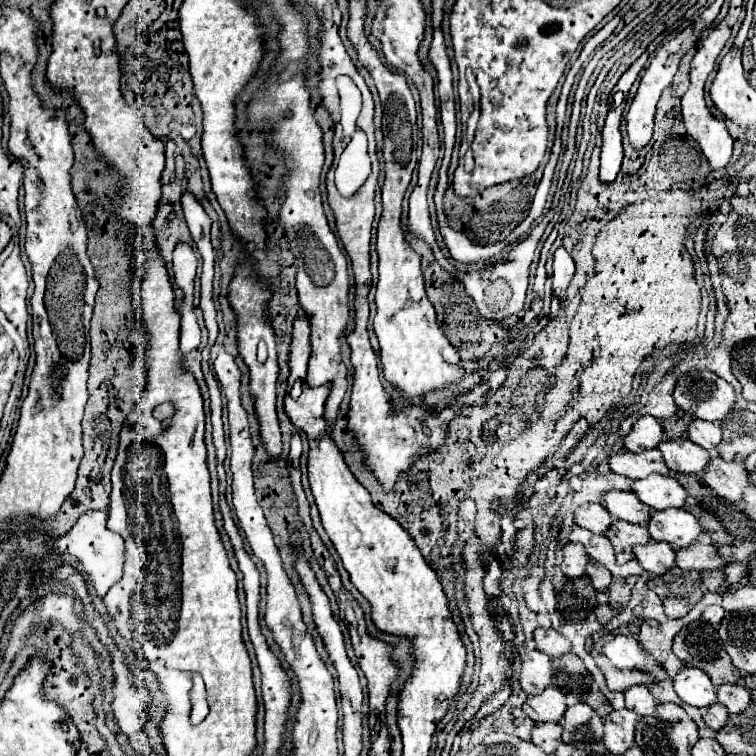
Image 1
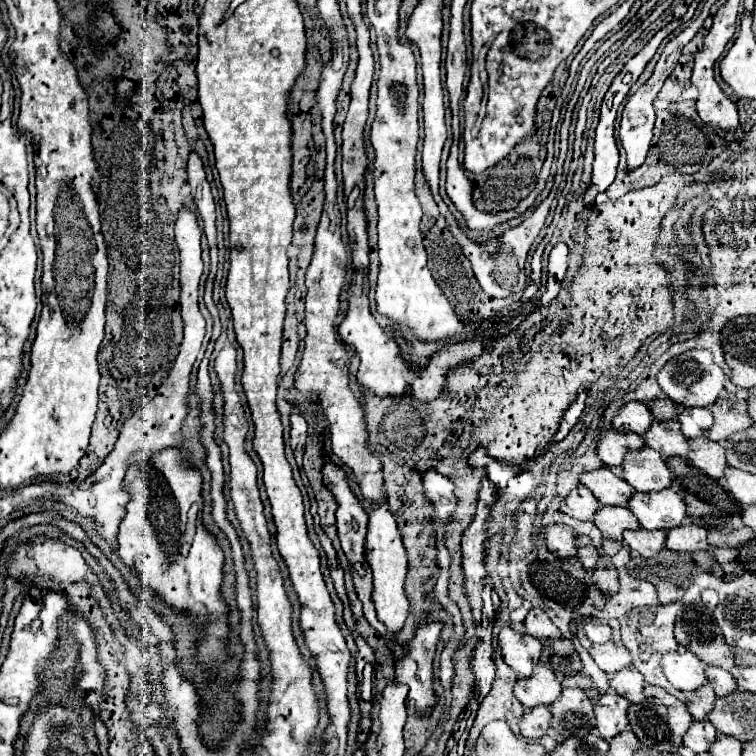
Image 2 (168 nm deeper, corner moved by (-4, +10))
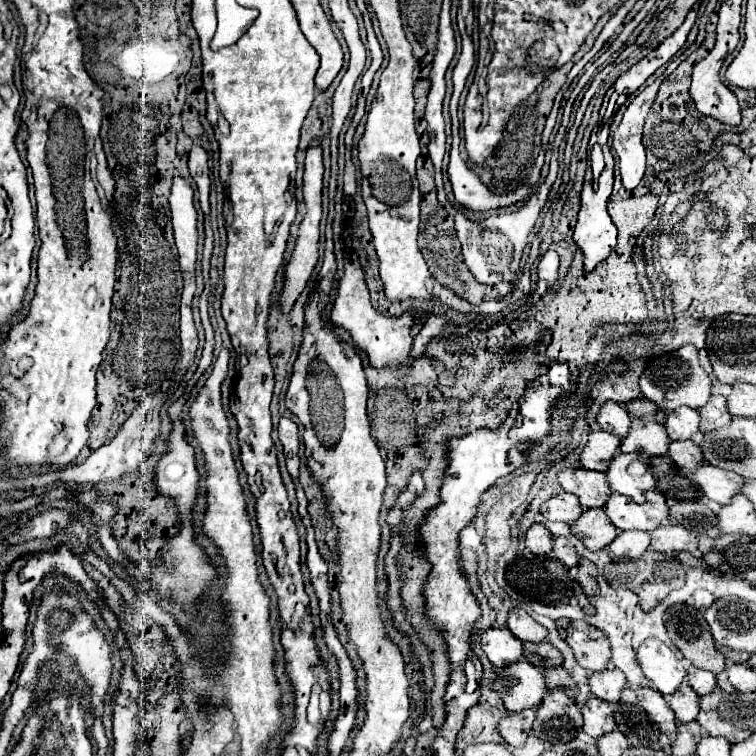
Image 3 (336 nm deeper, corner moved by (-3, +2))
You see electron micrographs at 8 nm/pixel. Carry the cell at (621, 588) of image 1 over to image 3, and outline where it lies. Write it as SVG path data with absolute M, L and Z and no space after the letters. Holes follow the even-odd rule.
M587 558L579 560L579 582L581 582L581 586L583 586L587 596L597 596L599 594L597 566L591 560L587 560Z

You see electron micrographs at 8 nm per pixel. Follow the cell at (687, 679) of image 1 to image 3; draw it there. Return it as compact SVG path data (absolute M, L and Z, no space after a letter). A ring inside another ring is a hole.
M649 638L637 652L641 670L653 682L653 688L663 696L679 690L679 684L687 680L687 664L681 662L661 640Z

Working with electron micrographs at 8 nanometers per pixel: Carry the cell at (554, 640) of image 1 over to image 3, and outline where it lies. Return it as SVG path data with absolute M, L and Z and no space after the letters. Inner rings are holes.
M513 608L509 612L507 620L509 630L523 642L545 642L547 640L547 628L535 622L523 608Z

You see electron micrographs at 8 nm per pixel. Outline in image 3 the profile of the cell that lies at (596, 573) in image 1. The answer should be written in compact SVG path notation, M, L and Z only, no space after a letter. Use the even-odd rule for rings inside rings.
M555 538L553 554L569 568L575 568L575 564L579 562L579 554L577 554L575 546L571 544L571 540L567 540L567 538Z

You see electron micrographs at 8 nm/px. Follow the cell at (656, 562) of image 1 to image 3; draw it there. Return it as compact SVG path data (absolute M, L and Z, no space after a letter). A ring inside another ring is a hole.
M629 530L629 532L621 532L611 542L609 552L613 556L619 556L619 558L639 558L639 556L643 556L645 550L649 550L649 546L651 546L649 532Z

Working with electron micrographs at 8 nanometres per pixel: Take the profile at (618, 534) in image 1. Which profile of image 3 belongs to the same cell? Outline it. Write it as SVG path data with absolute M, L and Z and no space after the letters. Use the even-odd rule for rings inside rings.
M597 508L597 510L585 510L581 518L571 524L571 532L577 534L591 552L599 552L607 548L621 530L615 528L615 524L607 520L607 514Z

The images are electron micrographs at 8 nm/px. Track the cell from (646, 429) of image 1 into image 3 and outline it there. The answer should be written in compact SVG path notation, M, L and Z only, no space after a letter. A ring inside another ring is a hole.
M605 402L605 406L601 408L597 422L601 426L601 430L615 434L619 438L625 438L627 432L631 430L631 416L627 412L627 408L623 404L617 402Z

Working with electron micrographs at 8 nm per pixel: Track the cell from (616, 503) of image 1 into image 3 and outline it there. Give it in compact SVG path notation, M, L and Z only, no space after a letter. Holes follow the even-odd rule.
M581 466L561 470L559 482L565 492L571 492L579 498L583 508L603 508L603 504L607 504L607 496L611 496L611 488L607 488L607 476Z

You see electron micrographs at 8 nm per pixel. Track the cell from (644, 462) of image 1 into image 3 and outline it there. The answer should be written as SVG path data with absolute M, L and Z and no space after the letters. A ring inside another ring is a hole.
M593 430L589 434L589 442L583 448L579 460L581 466L587 470L597 470L597 472L607 472L607 464L619 454L621 448L621 438L613 436L603 430Z

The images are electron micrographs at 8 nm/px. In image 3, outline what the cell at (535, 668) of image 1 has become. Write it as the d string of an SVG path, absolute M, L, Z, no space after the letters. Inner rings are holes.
M489 628L485 632L477 632L477 638L487 654L487 658L497 668L507 668L523 656L523 642L519 642L507 628L499 632L499 628Z

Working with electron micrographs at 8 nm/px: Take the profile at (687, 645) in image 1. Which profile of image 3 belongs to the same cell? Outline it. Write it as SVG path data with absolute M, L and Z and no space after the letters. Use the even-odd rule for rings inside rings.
M687 604L671 606L665 612L665 626L671 642L693 666L711 670L713 674L723 672L725 656L717 650L711 630L697 608Z

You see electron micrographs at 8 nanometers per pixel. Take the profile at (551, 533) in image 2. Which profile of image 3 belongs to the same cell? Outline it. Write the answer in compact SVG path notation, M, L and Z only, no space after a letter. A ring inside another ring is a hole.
M533 524L527 530L525 546L529 552L533 552L537 556L549 556L553 550L553 542L555 542L555 536L543 524Z

